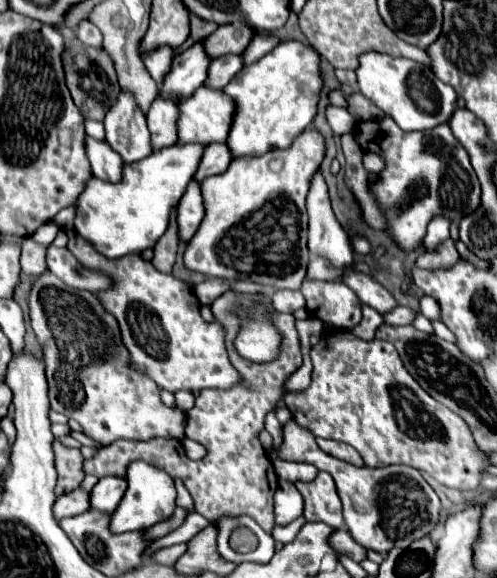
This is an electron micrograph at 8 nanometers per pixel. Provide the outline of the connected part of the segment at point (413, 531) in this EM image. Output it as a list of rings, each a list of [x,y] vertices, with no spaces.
[[[293,419],[283,425],[283,443],[279,449],[267,451],[269,459],[311,463],[319,471],[327,471],[335,483],[343,501],[343,517],[351,537],[365,549],[373,549],[381,555],[393,547],[407,547],[409,543],[429,535],[439,521],[441,501],[421,473],[409,465],[387,465],[381,469],[355,467],[337,457],[323,453],[309,431],[301,431]]]

